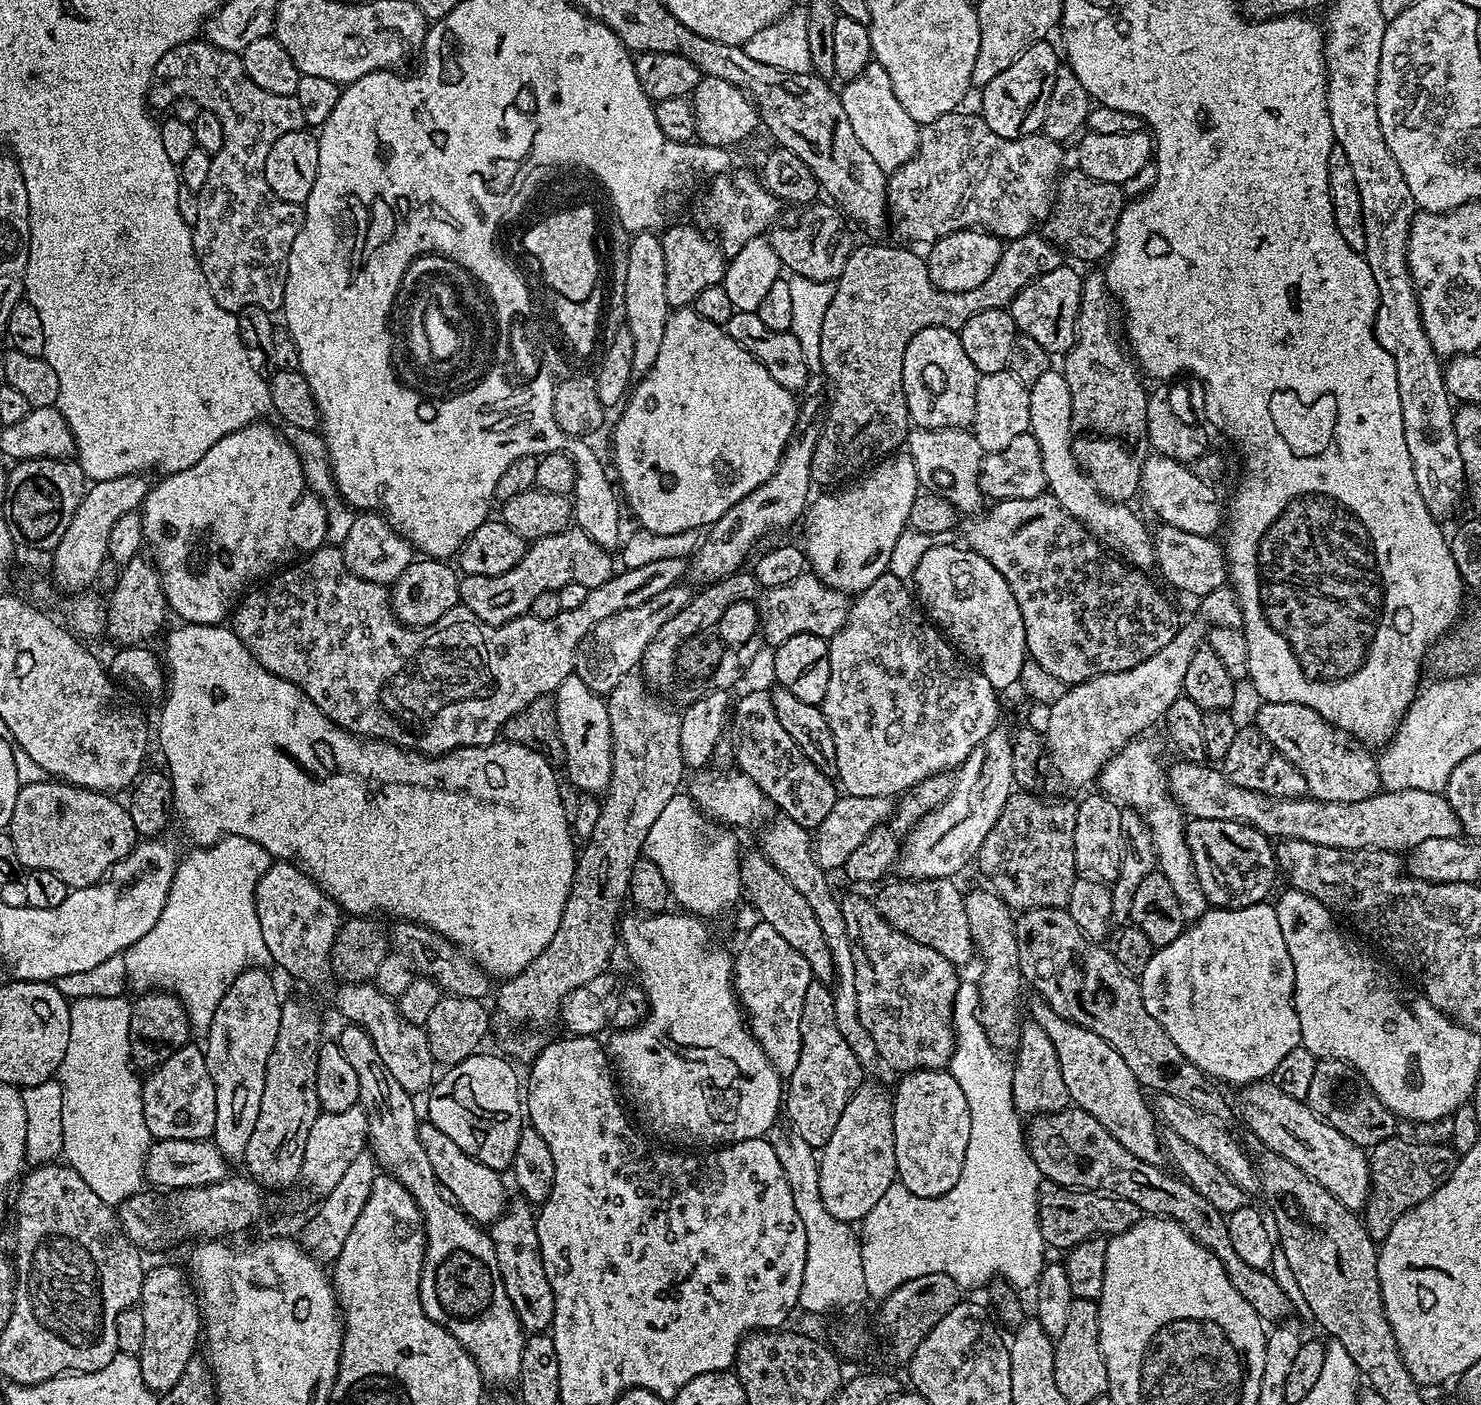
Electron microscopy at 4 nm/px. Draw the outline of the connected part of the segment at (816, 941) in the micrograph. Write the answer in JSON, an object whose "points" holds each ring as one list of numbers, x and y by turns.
{"points":[[756,850,749,856,747,853,741,859,740,882,746,889,746,896,752,899,752,904,756,907,757,914,760,915,757,917,763,923,774,926,774,930,778,930,778,934,782,934,782,938,786,938,786,942,790,942,790,946,794,946,794,950,798,950,798,954,802,954,802,958,806,958,806,962,812,967,815,979,825,982,831,981,835,977,836,971,830,947,826,944,826,937,822,934,822,929,818,926,818,920,809,903,806,902,806,898,765,856]]}

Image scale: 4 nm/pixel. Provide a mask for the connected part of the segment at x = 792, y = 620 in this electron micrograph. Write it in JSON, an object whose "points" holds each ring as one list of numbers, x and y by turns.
{"points":[[805,572,783,588,770,588,765,591,764,603,758,608,761,615,761,637,772,648,802,633,829,639,839,632,850,608,851,601,847,593,828,587,811,572]]}

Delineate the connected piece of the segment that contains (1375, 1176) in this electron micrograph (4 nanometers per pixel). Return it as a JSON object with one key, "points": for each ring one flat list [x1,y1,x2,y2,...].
{"points":[[1395,1135,1386,1142,1378,1142,1378,1146,1370,1149,1372,1165,1372,1192,1362,1212,1362,1219,1370,1238,1382,1242,1386,1234,1390,1234,1390,1226,1406,1214,1418,1202,1426,1202,1438,1186,1442,1186,1451,1178,1456,1169,1458,1153,1448,1144,1438,1146,1414,1146,1414,1142,1402,1142]]}

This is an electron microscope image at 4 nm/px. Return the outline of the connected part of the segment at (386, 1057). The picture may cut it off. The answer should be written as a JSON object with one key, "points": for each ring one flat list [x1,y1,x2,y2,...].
{"points":[[344,982,339,986,341,988,336,992,337,1010,345,1016,345,1021,359,1024,366,1030,366,1034,370,1034,370,1042,374,1042,382,1062,386,1062,386,1070,390,1070,398,1086,413,1094,427,1093,434,1083,434,1061,425,1029,421,1025,406,1022,406,1018,400,1016,397,1001,376,988,375,983]]}

